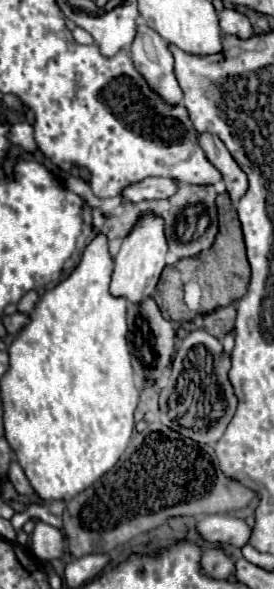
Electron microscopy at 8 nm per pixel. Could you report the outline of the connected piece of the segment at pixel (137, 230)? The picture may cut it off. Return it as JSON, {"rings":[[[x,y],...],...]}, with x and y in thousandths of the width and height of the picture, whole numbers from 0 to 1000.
{"rings":[[[558,360],[515,363],[500,377],[485,380],[478,394],[456,401],[434,431],[420,435],[420,458],[405,469],[405,499],[456,503],[478,513],[515,513],[522,506],[558,503],[580,465],[595,452],[609,448],[602,431],[609,431],[609,407],[595,390],[595,370]]]}

